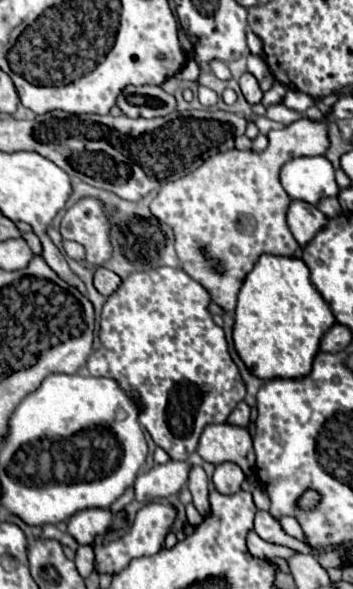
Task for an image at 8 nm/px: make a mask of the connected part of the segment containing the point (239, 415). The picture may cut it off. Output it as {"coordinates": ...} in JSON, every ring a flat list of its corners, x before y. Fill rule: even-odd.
{"coordinates":[[241,401,233,411,231,411,231,415,227,417,227,423,229,425,237,425,237,427,247,427,247,423,249,423,249,407,247,407,247,403,245,401]]}

